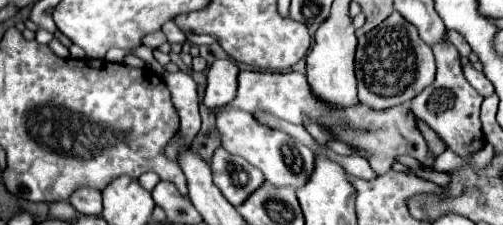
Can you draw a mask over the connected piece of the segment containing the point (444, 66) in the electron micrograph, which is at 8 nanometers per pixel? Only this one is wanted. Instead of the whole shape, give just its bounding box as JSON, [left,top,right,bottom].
[409,40,485,156]

